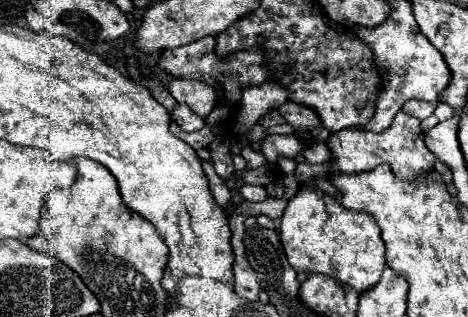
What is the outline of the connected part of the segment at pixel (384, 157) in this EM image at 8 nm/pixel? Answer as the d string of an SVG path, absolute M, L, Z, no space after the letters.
M399 111L393 119L393 123L383 131L383 133L373 133L373 131L361 131L357 127L339 131L329 137L329 147L335 159L333 173L357 173L357 171L369 171L381 163L389 163L393 167L393 173L401 179L413 179L423 171L431 171L433 165L429 159L435 159L435 155L425 147L423 143L423 131L421 131L421 121L405 115Z

